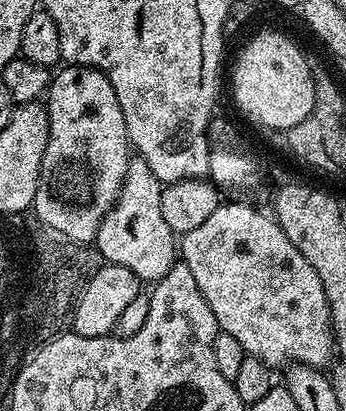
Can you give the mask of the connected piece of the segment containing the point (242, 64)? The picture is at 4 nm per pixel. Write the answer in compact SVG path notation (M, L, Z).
M259 32L243 48L243 53L235 60L235 69L231 72L231 92L235 95L235 104L247 120L260 124L263 130L286 130L305 122L309 110L313 110L315 101L315 77L312 65L307 65L303 52L283 32Z

